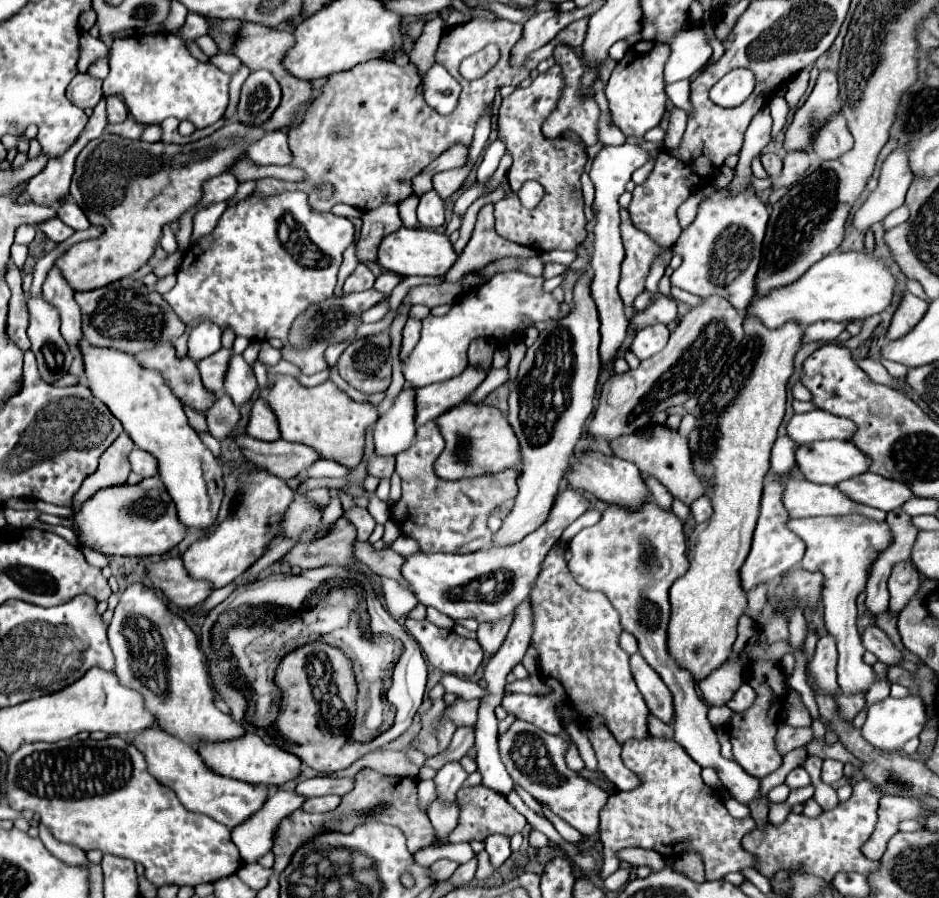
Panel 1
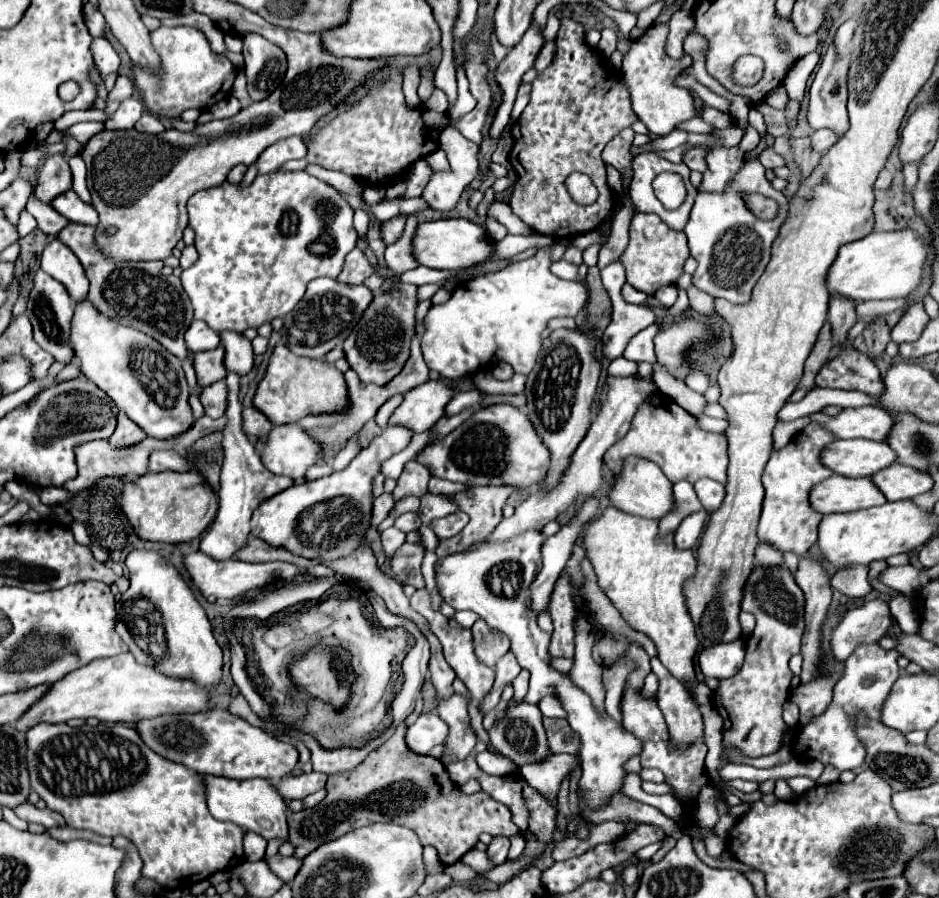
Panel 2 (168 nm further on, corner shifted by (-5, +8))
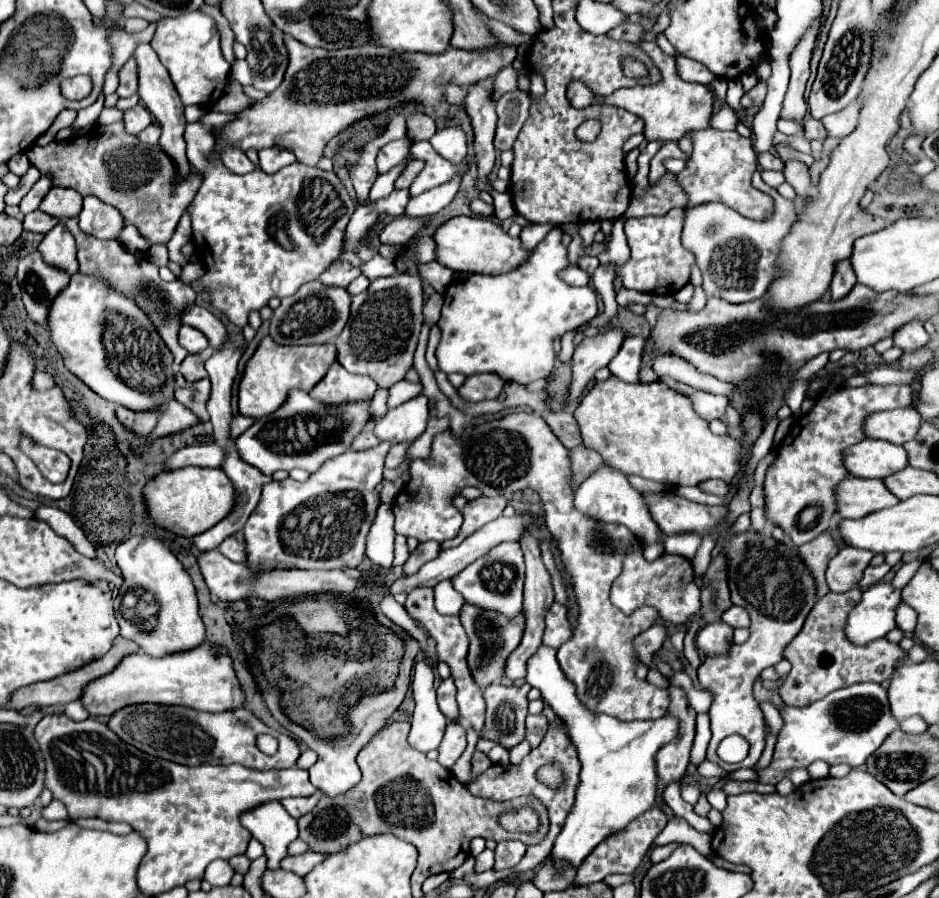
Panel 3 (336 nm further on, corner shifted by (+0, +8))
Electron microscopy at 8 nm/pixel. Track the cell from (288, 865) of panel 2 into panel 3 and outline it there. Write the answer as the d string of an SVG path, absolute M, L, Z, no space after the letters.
M309 851L309 853L299 855L299 857L287 857L287 859L283 859L281 867L283 867L285 871L299 873L301 877L305 877L315 865L323 863L325 857L329 857L329 855L327 855L327 853L315 853L315 851Z

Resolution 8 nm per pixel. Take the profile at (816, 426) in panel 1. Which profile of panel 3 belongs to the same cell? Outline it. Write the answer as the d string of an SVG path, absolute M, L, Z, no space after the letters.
M907 407L907 409L893 409L869 415L863 423L863 431L867 437L903 445L917 437L919 425L921 425L921 415L917 413L917 409Z

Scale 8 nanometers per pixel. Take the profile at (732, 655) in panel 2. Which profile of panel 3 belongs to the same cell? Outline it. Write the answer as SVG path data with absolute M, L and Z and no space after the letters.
M717 621L717 623L705 625L697 633L697 647L705 655L723 655L731 645L731 637L733 637L731 625L727 625L725 621Z

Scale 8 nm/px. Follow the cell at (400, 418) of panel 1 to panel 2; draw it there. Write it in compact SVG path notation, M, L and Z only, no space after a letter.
M390 425L374 437L344 471L334 471L328 477L292 485L284 493L266 499L252 515L252 535L308 559L336 559L350 555L360 541L360 533L370 525L372 477L378 473L384 459L408 447L412 435L414 433L402 425Z

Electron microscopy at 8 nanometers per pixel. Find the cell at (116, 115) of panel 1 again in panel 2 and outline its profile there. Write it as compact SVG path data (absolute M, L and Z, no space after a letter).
M130 97L128 101L120 103L116 113L104 123L104 127L106 129L130 129L134 127L134 123L140 119L142 113L144 113L142 101L138 101L136 97Z

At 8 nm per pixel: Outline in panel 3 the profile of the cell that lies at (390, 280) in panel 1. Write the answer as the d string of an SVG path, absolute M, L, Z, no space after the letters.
M359 275L359 277L355 277L355 281L351 281L351 285L347 287L347 291L351 295L359 295L359 293L367 291L367 287L369 287L369 279L365 275Z

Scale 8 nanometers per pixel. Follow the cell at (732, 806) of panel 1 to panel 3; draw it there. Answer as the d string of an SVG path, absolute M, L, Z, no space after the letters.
M713 789L711 793L707 793L707 801L711 803L711 807L713 809L717 809L717 811L723 811L725 809L725 805L727 805L727 795L721 791L721 789Z

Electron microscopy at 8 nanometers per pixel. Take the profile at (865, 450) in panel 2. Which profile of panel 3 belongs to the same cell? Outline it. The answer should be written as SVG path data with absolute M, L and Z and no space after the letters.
M867 439L845 451L845 467L849 473L859 473L855 477L885 479L891 473L897 473L909 465L907 451L901 445Z

